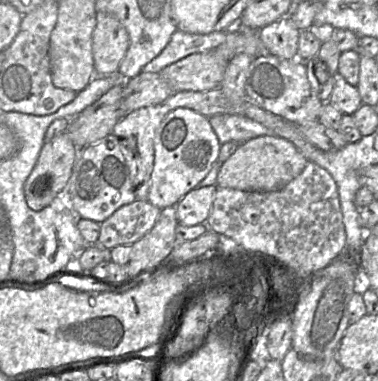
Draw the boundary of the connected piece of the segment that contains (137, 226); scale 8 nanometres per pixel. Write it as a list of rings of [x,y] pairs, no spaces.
[[[135,200],[117,209],[100,223],[96,245],[112,249],[119,245],[133,244],[155,225],[161,209],[150,202]]]

